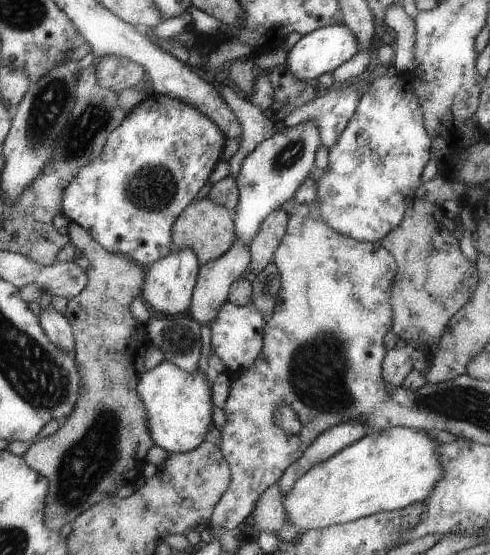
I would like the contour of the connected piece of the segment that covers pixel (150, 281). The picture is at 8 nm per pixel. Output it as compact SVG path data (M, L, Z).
M192 249L170 251L166 256L159 258L144 269L140 298L154 314L182 315L190 304L190 294L192 294L192 288L195 288L194 280L197 280L196 272L199 269L199 260Z

